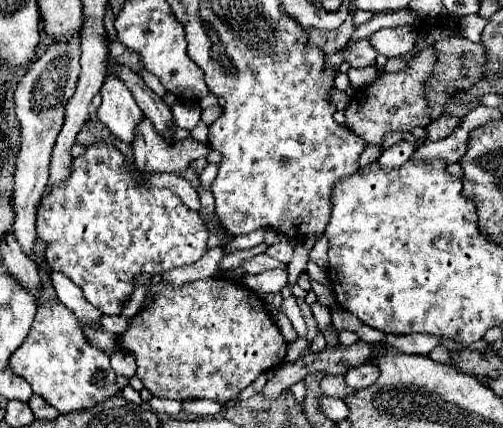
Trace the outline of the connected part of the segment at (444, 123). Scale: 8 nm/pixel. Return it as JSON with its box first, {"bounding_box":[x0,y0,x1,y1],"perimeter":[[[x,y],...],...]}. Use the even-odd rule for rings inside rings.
{"bounding_box":[426,115,460,141],"perimeter":[[[442,115],[440,119],[432,121],[426,127],[426,141],[440,141],[444,137],[448,137],[456,127],[458,127],[460,119],[458,117],[450,117],[450,115]]]}

